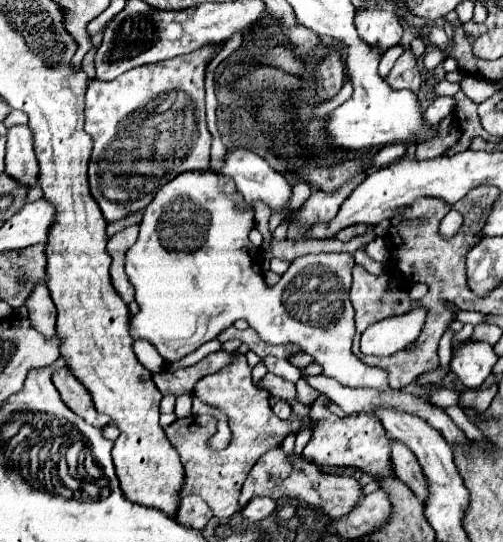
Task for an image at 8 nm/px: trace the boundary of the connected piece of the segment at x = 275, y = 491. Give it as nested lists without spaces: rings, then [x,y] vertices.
[[[280,447],[268,451],[260,463],[256,463],[242,487],[238,505],[240,509],[246,507],[246,503],[250,503],[250,499],[254,497],[270,497],[270,499],[294,499],[300,503],[308,503],[314,505],[318,509],[322,509],[324,513],[328,513],[332,519],[340,519],[342,515],[346,515],[356,501],[362,497],[362,487],[356,479],[352,477],[338,477],[338,475],[328,475],[324,471],[320,471],[316,465],[308,463],[306,459],[296,459],[292,457],[290,461],[286,461],[284,451]]]

